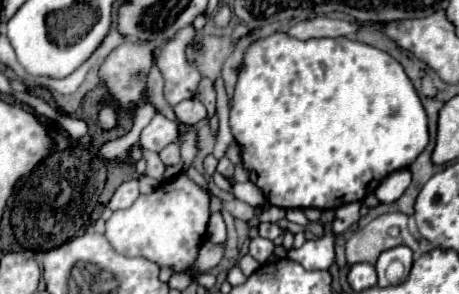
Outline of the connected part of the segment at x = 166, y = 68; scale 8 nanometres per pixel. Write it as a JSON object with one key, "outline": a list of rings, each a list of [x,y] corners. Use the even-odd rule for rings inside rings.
{"outline":[[[174,34],[160,50],[156,66],[164,78],[164,98],[168,104],[176,106],[182,100],[188,100],[196,94],[198,82],[202,80],[194,62],[186,58],[186,44]]]}

